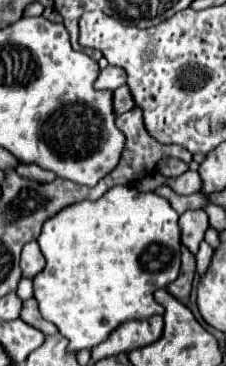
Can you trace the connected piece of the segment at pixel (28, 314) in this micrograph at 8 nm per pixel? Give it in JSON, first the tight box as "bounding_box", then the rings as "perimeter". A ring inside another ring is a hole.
{"bounding_box":[21,299,57,335],"perimeter":[[[27,299],[27,301],[23,301],[21,319],[23,319],[25,323],[33,325],[35,329],[43,331],[45,335],[55,335],[55,333],[57,333],[55,325],[51,325],[49,321],[45,321],[45,319],[41,317],[41,313],[39,313],[39,309],[37,309],[37,301],[35,301],[35,299]]]}

